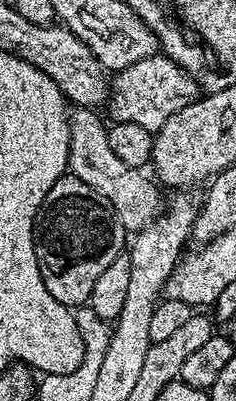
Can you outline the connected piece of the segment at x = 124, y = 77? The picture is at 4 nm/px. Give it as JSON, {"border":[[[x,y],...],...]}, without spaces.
{"border":[[[163,55],[147,57],[119,70],[111,78],[106,102],[106,110],[108,109],[109,113],[107,116],[112,116],[113,122],[138,123],[138,127],[155,131],[161,129],[166,119],[170,119],[170,115],[182,111],[182,107],[197,100],[197,97],[198,85],[189,70],[178,67],[178,63]]]}

